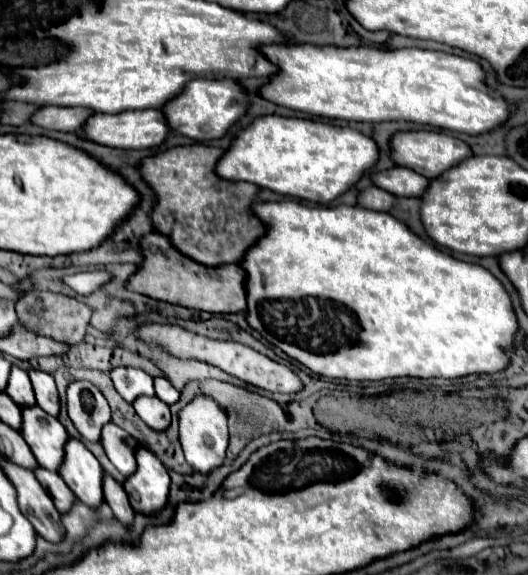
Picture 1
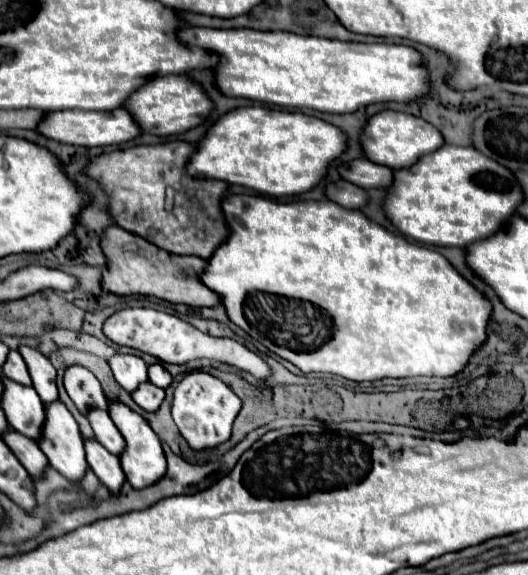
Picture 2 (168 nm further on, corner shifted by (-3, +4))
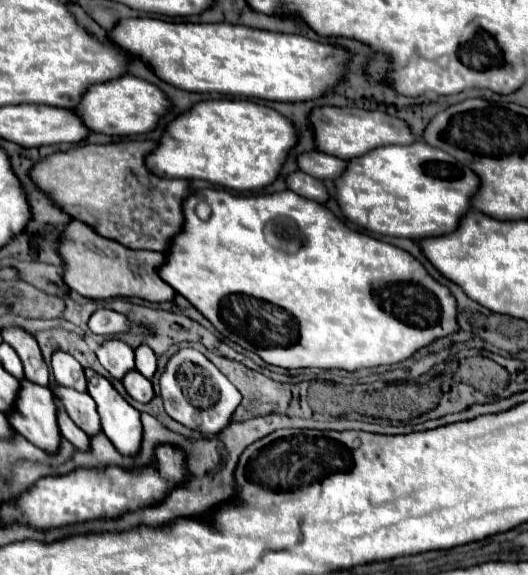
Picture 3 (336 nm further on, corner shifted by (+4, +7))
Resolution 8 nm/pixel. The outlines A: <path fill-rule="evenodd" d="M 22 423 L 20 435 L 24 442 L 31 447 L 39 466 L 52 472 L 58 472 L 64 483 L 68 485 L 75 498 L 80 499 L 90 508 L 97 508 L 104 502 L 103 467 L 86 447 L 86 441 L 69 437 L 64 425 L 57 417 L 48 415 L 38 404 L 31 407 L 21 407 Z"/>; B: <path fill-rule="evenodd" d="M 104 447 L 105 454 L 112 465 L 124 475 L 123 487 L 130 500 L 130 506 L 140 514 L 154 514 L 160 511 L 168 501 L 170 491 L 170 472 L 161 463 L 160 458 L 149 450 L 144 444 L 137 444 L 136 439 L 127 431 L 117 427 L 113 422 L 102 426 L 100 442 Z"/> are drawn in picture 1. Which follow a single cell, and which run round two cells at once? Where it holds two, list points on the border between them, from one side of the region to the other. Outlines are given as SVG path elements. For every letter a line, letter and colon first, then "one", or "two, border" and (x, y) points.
A: two, border (69, 437), (63, 447), (63, 459), (58, 467), (58, 471)
B: two, border (136, 443), (134, 447), (136, 466), (126, 477)

